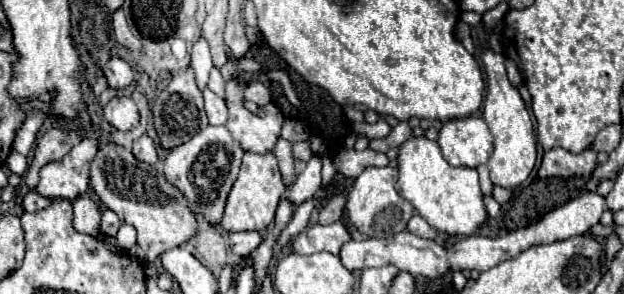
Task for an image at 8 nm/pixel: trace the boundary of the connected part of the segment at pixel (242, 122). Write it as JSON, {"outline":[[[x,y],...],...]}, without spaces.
{"outline":[[[237,79],[226,83],[225,97],[228,109],[230,109],[226,127],[228,127],[230,135],[234,137],[234,141],[238,141],[238,145],[244,151],[268,153],[268,151],[272,151],[272,147],[280,135],[284,115],[274,103],[266,105],[264,117],[250,113],[244,107],[242,94],[244,94],[244,86]]]}

